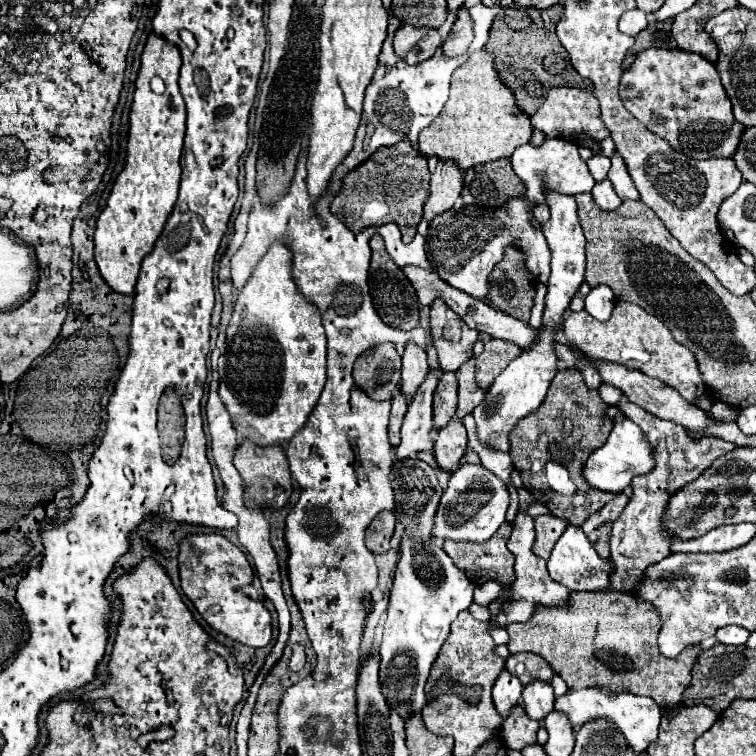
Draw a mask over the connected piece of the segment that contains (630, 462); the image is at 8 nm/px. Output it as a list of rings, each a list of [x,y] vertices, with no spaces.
[[[624,420],[620,424],[614,424],[604,446],[592,450],[592,454],[588,456],[588,460],[582,468],[582,478],[592,488],[606,490],[606,492],[622,492],[626,486],[630,486],[634,476],[646,474],[646,472],[650,472],[650,468],[654,468],[654,454],[652,454],[648,442],[644,440],[640,428],[632,420]]]

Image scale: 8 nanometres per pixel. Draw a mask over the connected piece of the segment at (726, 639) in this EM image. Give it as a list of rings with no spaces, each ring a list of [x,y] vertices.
[[[724,626],[720,628],[714,638],[720,642],[720,644],[734,644],[734,646],[740,646],[748,640],[750,632],[746,628],[738,628],[738,626]]]

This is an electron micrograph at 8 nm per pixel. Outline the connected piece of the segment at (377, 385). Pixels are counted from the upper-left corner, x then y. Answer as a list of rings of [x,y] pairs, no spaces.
[[[384,342],[364,350],[354,364],[354,380],[356,384],[374,400],[390,400],[394,388],[400,384],[400,354],[396,352],[392,342]]]

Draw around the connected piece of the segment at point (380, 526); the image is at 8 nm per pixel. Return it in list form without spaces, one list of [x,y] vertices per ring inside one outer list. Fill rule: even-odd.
[[[380,512],[366,530],[366,546],[374,554],[384,554],[390,550],[390,538],[394,532],[396,518],[392,512]]]

